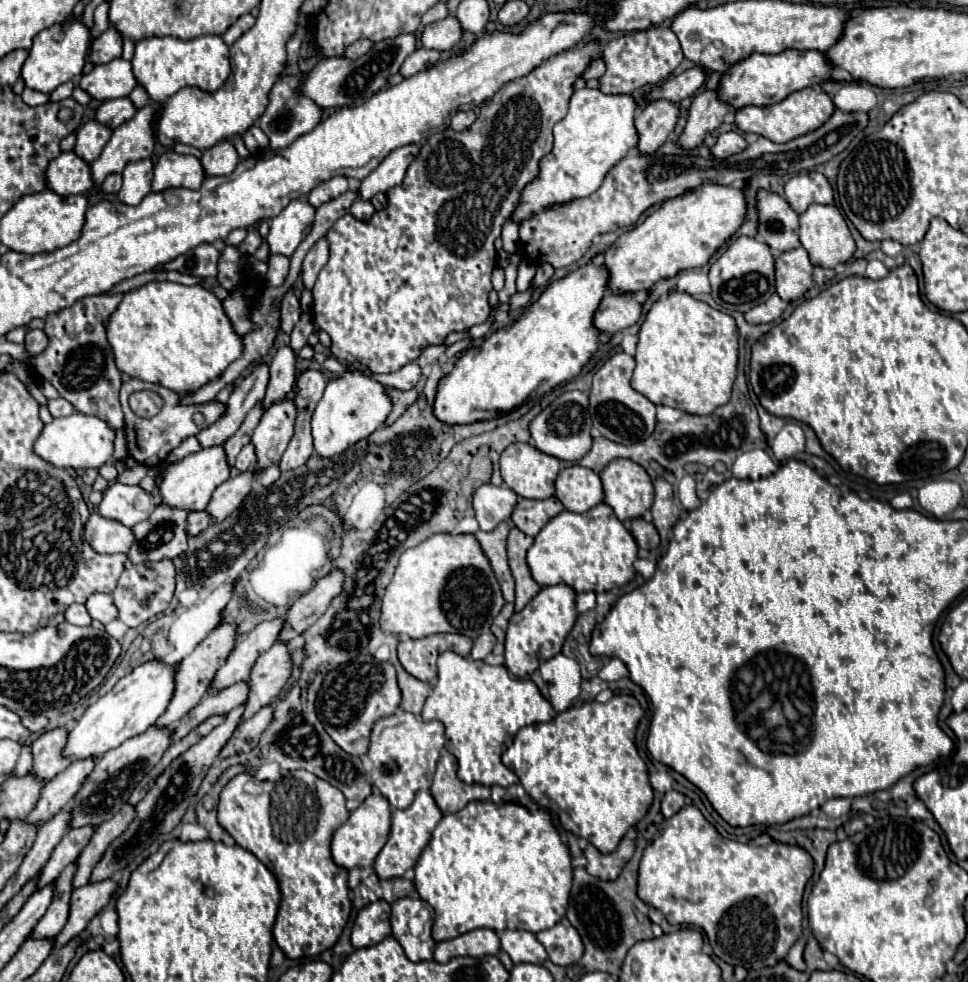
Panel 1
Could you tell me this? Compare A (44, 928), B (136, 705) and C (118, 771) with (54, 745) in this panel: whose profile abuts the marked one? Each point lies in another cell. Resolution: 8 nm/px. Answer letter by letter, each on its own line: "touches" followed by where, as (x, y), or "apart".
A: apart
B: touches (64, 748)
C: apart

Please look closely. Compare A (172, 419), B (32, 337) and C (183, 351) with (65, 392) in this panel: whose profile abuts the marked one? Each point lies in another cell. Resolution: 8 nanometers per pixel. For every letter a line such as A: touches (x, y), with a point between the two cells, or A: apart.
A: touches (120, 405)
B: touches (46, 344)
C: touches (107, 337)

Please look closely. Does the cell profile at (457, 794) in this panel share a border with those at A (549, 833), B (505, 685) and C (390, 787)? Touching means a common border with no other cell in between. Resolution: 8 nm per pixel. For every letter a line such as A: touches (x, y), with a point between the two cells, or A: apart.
A: touches (465, 805)
B: touches (458, 776)
C: touches (435, 769)

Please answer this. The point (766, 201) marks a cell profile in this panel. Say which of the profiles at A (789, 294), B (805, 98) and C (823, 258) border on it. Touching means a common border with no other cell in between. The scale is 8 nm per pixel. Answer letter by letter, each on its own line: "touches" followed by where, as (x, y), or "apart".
A: touches (787, 249)
B: apart
C: touches (799, 229)

